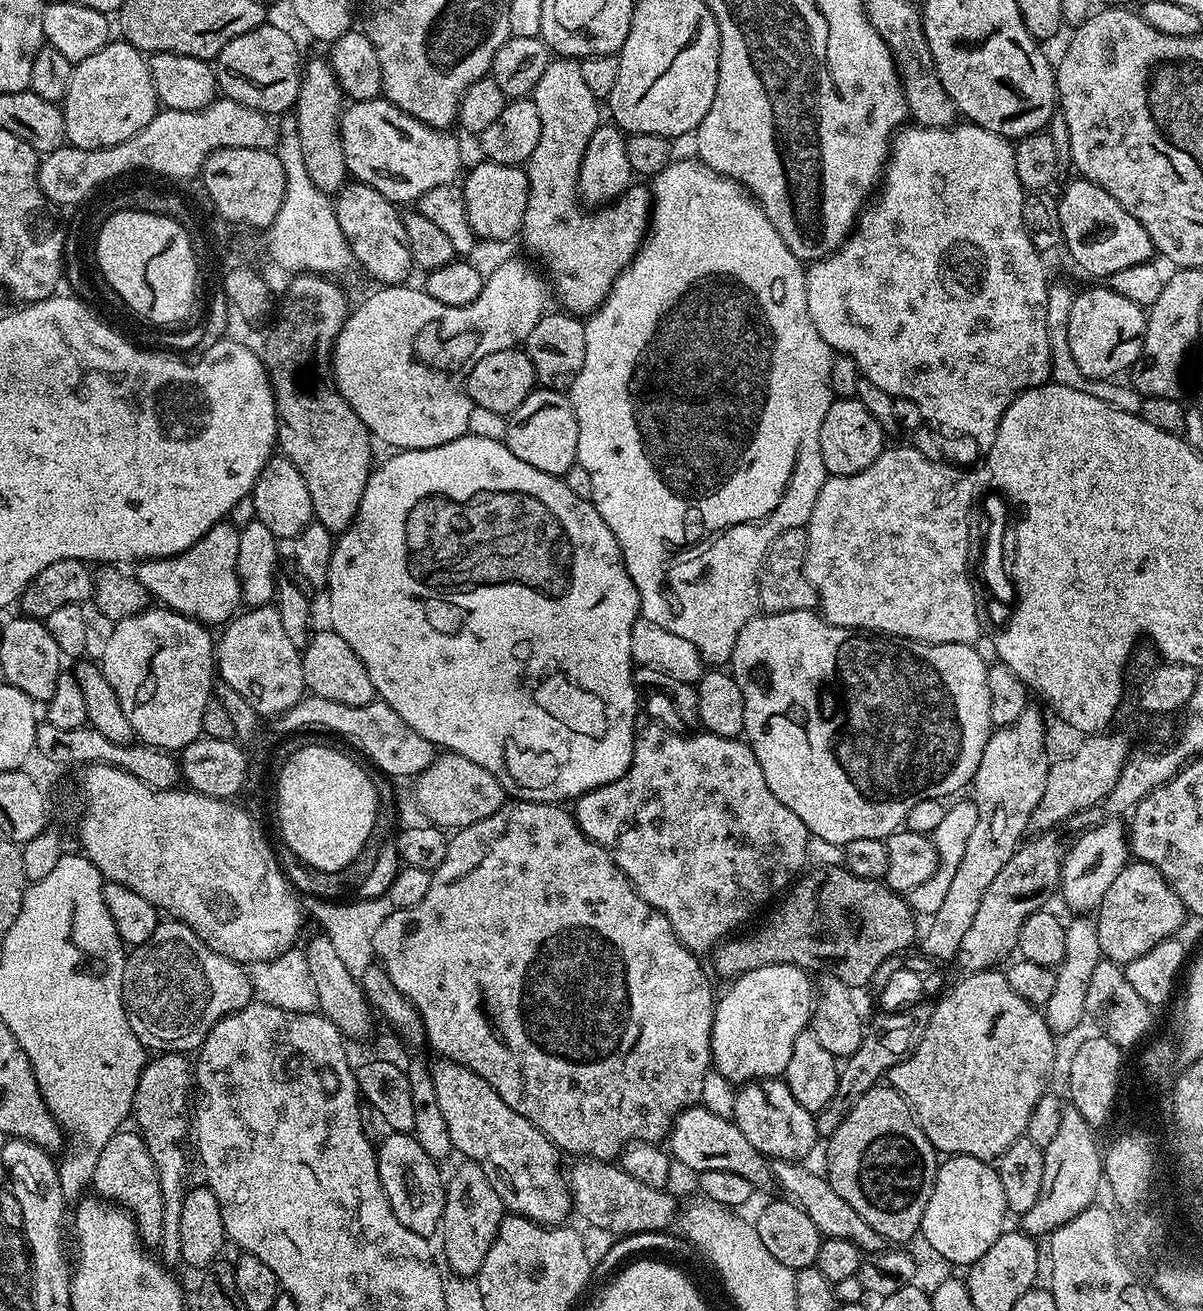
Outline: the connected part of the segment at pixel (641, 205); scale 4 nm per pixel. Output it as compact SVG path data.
M552 58L549 59L546 70L542 70L542 78L538 78L538 86L534 86L534 90L530 93L531 100L538 106L538 118L540 119L540 137L538 138L538 146L534 146L534 154L530 154L530 158L526 162L526 171L528 174L528 201L526 202L526 214L524 215L524 227L522 229L522 240L528 243L530 251L541 256L548 263L548 268L552 271L551 285L554 287L554 292L560 295L560 300L565 309L572 314L590 314L599 307L608 296L609 289L612 288L613 281L617 276L628 267L628 264L636 256L636 251L644 242L645 236L648 234L650 227L650 196L647 191L644 192L640 188L633 187L631 190L624 193L623 196L611 201L607 206L601 207L599 210L588 210L592 212L580 212L580 208L576 205L578 201L578 183L580 181L580 163L584 157L586 146L590 142L590 138L595 134L596 129L601 127L600 108L602 112L601 101L597 100L594 94L590 94L589 88L586 86L586 81L582 78L582 70L580 69L580 60L576 58Z

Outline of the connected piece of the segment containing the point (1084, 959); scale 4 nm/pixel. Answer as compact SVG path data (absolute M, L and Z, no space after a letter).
M1084 914L1072 919L1076 920L1069 919L1066 924L1066 954L1055 969L1054 994L1050 994L1050 1002L1042 1008L1046 1022L1054 1034L1068 1032L1071 1028L1079 1026L1080 1019L1085 1019L1088 1010L1086 998L1090 990L1090 977L1094 974L1094 966L1102 962L1095 919Z

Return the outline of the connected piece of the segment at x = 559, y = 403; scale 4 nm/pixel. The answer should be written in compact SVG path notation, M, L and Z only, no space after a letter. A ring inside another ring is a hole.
M537 387L526 402L508 416L506 443L514 458L522 458L522 462L534 466L534 470L563 478L570 466L576 464L578 450L578 422L571 399L563 391Z

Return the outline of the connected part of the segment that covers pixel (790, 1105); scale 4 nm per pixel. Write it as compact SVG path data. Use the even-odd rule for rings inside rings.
M780 1078L753 1080L741 1087L734 1102L734 1122L746 1134L765 1158L772 1160L803 1161L818 1141L813 1113L806 1111L790 1094L787 1084Z

